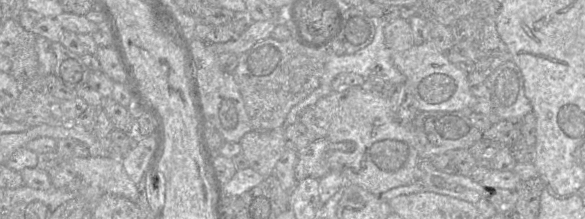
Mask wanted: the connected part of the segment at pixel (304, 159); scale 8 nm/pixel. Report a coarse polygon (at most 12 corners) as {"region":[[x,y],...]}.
{"region":[[318,139],[297,152],[297,182],[331,172],[327,153],[353,151],[352,142]]}

